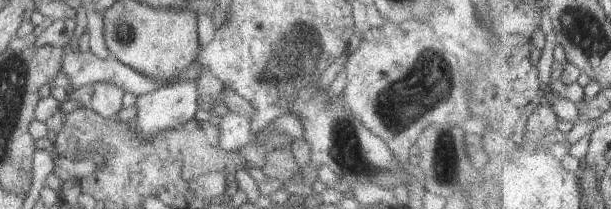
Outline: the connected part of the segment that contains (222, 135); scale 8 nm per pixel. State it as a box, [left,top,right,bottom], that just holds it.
[216,111,254,151]

